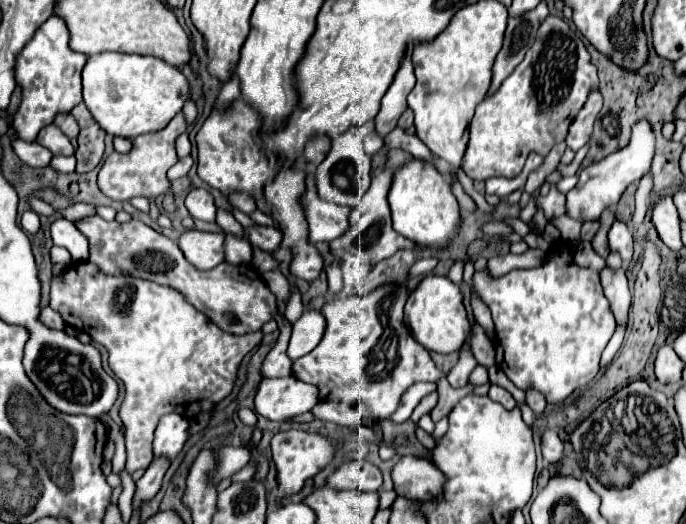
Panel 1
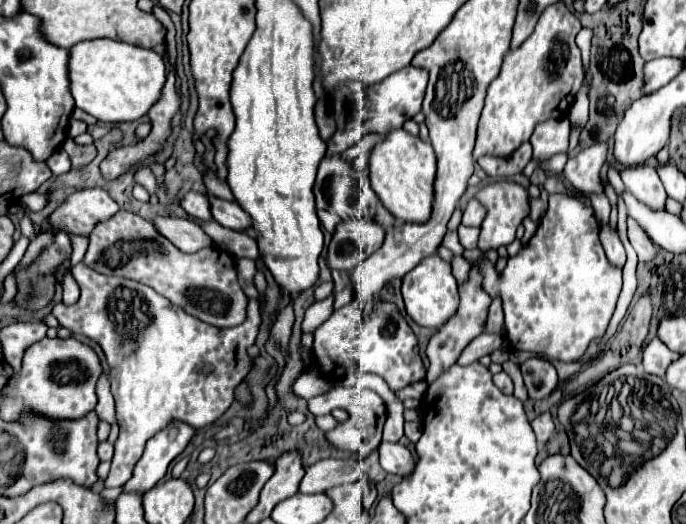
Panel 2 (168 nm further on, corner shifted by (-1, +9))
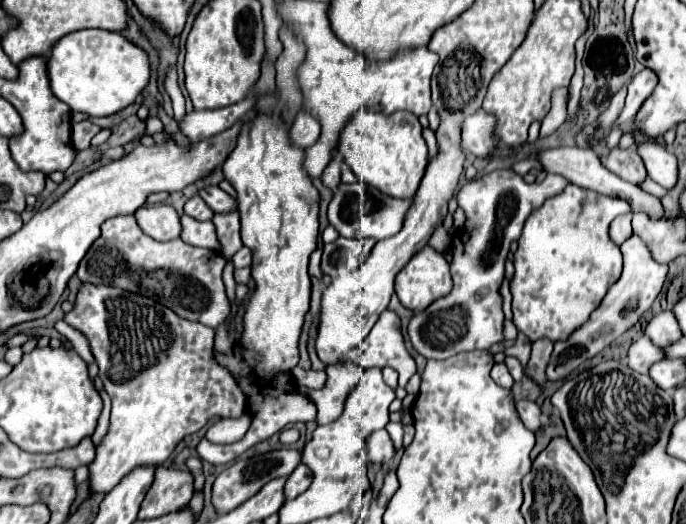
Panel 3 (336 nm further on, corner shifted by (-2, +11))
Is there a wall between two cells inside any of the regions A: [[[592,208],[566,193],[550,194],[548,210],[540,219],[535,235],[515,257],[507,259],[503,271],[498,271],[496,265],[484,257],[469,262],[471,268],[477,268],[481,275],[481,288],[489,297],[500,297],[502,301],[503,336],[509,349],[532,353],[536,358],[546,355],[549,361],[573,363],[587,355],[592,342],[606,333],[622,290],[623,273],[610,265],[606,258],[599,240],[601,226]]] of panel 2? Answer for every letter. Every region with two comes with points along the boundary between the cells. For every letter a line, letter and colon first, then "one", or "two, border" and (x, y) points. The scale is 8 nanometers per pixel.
A: one

